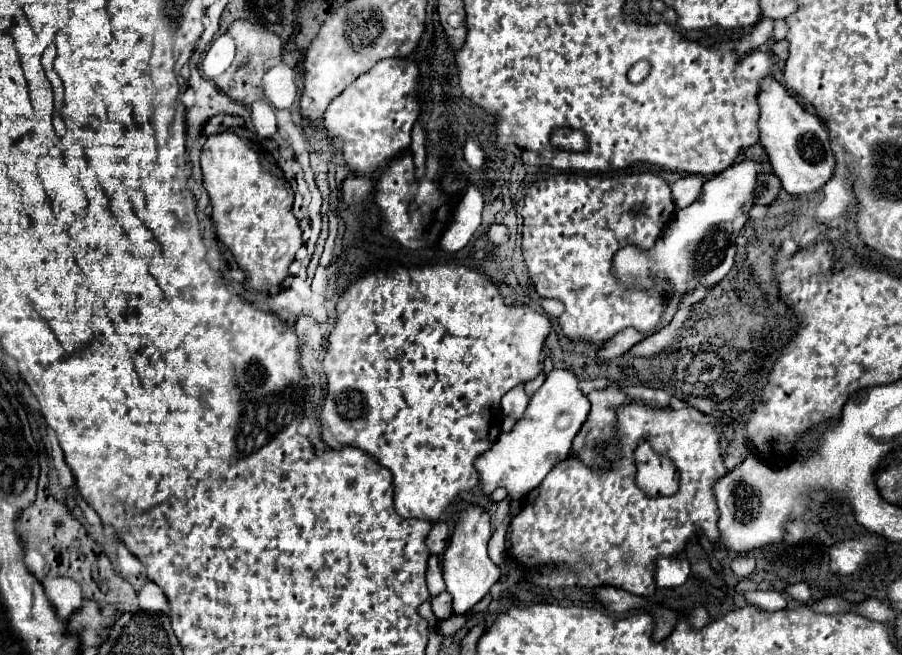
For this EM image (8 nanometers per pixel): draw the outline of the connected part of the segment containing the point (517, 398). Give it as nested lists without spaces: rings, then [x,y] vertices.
[[[515,386],[513,390],[509,390],[503,400],[501,400],[501,410],[503,410],[503,430],[509,432],[525,414],[529,404],[529,396],[525,394],[523,386]]]

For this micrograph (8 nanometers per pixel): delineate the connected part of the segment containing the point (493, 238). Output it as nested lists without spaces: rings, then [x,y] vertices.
[[[493,224],[491,228],[489,228],[489,232],[487,232],[487,238],[489,238],[489,242],[491,244],[503,244],[503,242],[507,242],[507,238],[509,238],[509,232],[507,232],[507,228],[503,226],[503,224]]]

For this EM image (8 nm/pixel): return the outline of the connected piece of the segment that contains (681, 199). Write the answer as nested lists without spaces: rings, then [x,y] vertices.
[[[683,176],[679,178],[673,186],[671,186],[671,192],[673,192],[673,200],[677,204],[677,208],[685,208],[689,204],[693,204],[697,198],[699,198],[699,192],[701,192],[701,186],[705,184],[705,180],[701,176]]]

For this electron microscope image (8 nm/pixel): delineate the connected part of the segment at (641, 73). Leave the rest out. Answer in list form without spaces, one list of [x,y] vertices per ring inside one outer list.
[[[641,60],[636,63],[629,71],[628,71],[628,79],[629,82],[633,82],[633,84],[637,84],[637,82],[641,82],[645,76],[648,76],[651,70],[651,65],[646,60]]]

